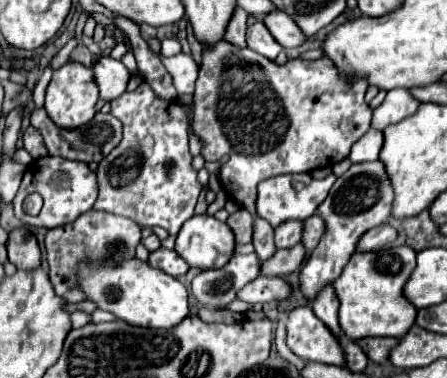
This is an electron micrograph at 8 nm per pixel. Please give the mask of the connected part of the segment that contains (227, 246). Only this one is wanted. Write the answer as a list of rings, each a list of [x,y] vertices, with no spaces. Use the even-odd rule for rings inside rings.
[[[195,215],[179,231],[175,251],[197,269],[219,269],[231,259],[235,237],[227,223],[211,215]]]

